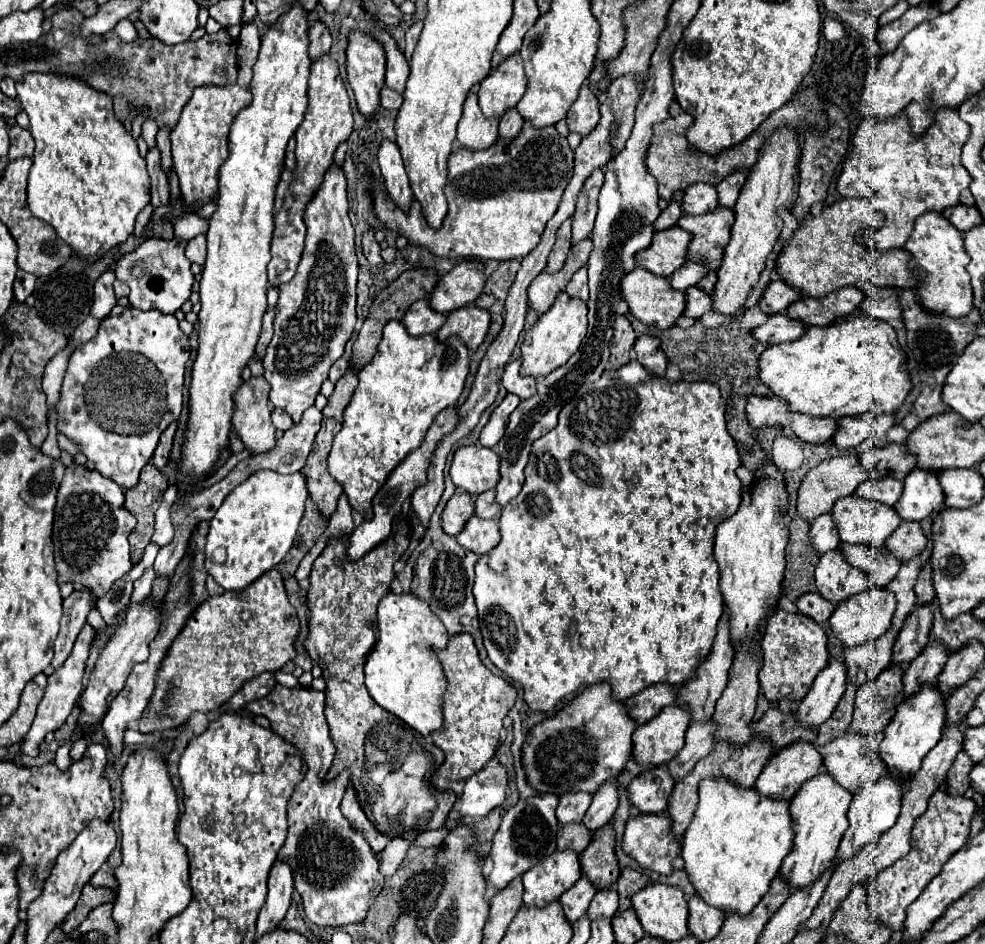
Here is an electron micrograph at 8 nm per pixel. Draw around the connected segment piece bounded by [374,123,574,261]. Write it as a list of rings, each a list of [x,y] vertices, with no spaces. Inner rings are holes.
[[[524,123],[520,135],[508,145],[498,141],[486,151],[462,149],[456,151],[452,159],[464,159],[464,171],[454,165],[450,167],[450,211],[438,231],[426,225],[418,201],[412,203],[410,213],[400,211],[392,199],[388,199],[382,179],[374,185],[374,213],[380,223],[440,257],[524,259],[540,243],[540,235],[556,213],[560,197],[572,177],[574,151],[566,137],[560,137],[554,127],[534,129],[530,123]]]

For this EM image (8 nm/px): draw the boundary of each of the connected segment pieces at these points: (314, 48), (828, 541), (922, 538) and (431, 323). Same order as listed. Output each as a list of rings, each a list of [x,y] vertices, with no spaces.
[[[320,21],[308,31],[308,39],[310,39],[310,45],[308,45],[308,57],[312,61],[328,55],[330,51],[330,45],[332,45],[332,37],[330,37],[330,31],[326,29],[326,25],[322,25]]]
[[[830,513],[816,517],[816,521],[812,521],[808,535],[810,535],[810,545],[818,555],[824,555],[840,545],[840,537],[838,537],[836,525],[832,523]]]
[[[902,523],[890,537],[888,543],[884,545],[896,559],[902,563],[920,555],[922,549],[926,547],[928,539],[920,527],[920,523]]]
[[[420,299],[416,301],[408,313],[404,315],[402,323],[404,327],[408,329],[410,335],[414,337],[420,337],[420,335],[432,335],[440,329],[440,325],[444,325],[446,317],[442,313],[436,313],[426,299]]]

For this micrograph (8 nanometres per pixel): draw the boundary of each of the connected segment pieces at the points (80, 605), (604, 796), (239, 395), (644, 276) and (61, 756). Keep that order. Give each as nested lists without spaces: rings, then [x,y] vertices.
[[[88,587],[76,589],[68,599],[64,599],[62,629],[54,641],[54,659],[52,659],[54,669],[58,669],[68,659],[72,645],[74,645],[82,625],[86,623],[86,615],[94,603],[96,603],[96,597],[92,595],[92,591],[88,591]]]
[[[614,781],[604,783],[600,787],[600,791],[594,795],[592,805],[588,807],[582,823],[590,831],[596,831],[596,829],[604,827],[606,823],[610,823],[610,819],[612,819],[612,815],[616,811],[616,805],[618,805],[618,789],[616,789],[616,783]]]
[[[252,377],[244,381],[234,393],[234,415],[232,423],[244,441],[244,445],[254,453],[266,453],[276,445],[274,427],[268,407],[268,383],[264,377]]]
[[[642,267],[632,269],[630,273],[624,275],[624,279],[620,279],[620,295],[628,303],[632,317],[642,321],[644,325],[654,325],[654,327],[658,325],[658,329],[672,327],[674,321],[682,315],[684,303],[686,303],[686,295],[680,291],[672,291],[668,279],[656,277],[648,271],[644,271]]]
[[[72,741],[67,742],[66,744],[59,747],[56,752],[55,763],[61,771],[65,771],[71,764],[69,753],[72,743]]]

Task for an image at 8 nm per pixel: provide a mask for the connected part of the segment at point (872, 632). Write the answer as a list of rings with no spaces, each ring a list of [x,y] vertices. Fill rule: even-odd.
[[[866,589],[860,595],[852,595],[852,597],[840,601],[836,605],[832,617],[828,619],[828,625],[832,629],[832,635],[844,647],[854,647],[854,645],[862,645],[862,643],[874,641],[880,635],[884,635],[884,631],[888,631],[888,627],[890,627],[894,609],[896,609],[896,599],[890,591],[886,591],[886,589]]]

